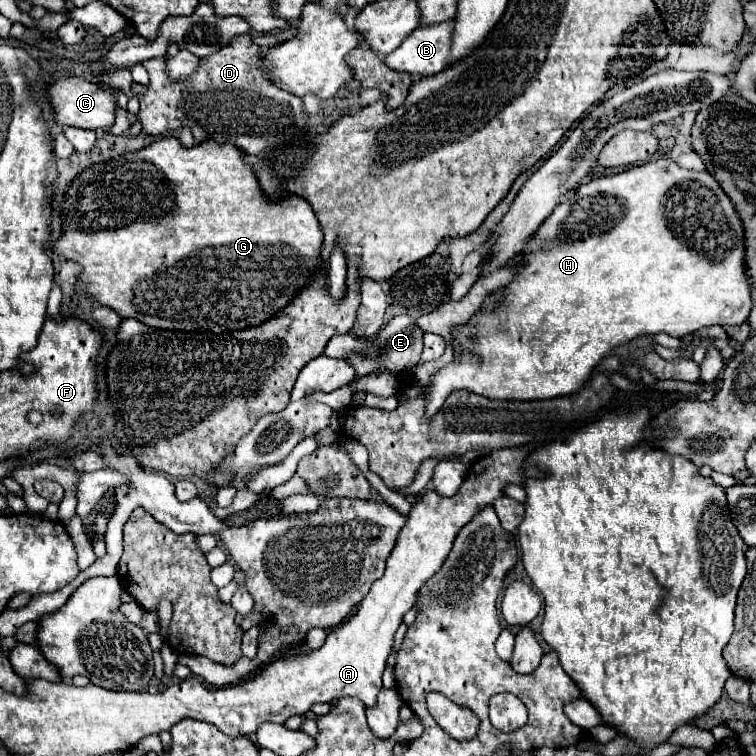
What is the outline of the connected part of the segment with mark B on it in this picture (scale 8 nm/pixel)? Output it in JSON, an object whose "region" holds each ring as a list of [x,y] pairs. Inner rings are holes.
{"region":[[[454,19],[448,23],[434,23],[430,27],[418,27],[402,45],[386,55],[386,65],[396,71],[408,71],[414,77],[434,75],[446,67],[452,47]]]}

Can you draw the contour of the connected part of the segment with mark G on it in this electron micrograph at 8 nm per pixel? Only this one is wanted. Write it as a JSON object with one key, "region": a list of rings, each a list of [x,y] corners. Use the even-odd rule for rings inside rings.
{"region":[[[168,137],[160,139],[146,149],[128,153],[124,157],[96,163],[82,171],[72,185],[66,189],[66,201],[62,205],[62,217],[64,217],[64,235],[58,243],[52,245],[52,249],[58,255],[64,255],[70,261],[76,261],[84,267],[78,283],[86,285],[86,291],[96,297],[102,305],[118,311],[124,319],[134,317],[148,327],[158,329],[176,329],[176,331],[210,331],[210,333],[226,333],[226,331],[240,331],[246,327],[256,327],[272,319],[278,311],[288,307],[288,303],[294,301],[298,291],[302,291],[312,279],[320,273],[324,273],[324,259],[320,255],[322,249],[322,229],[320,223],[312,211],[312,207],[298,195],[286,195],[278,201],[270,201],[262,195],[262,189],[258,189],[258,177],[254,175],[252,165],[244,161],[244,151],[230,143],[216,143],[216,141],[204,141],[190,149],[186,149],[178,139]]]}

